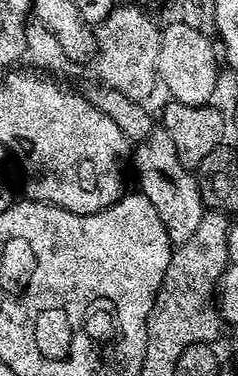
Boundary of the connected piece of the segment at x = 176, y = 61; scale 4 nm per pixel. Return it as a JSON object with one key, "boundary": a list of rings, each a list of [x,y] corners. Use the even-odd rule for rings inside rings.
{"boundary":[[[180,22],[164,25],[161,28],[161,41],[159,42],[159,58],[157,59],[157,74],[160,83],[165,84],[165,88],[170,93],[172,99],[179,102],[187,102],[187,106],[199,106],[209,104],[212,96],[217,92],[217,60],[219,64],[219,52],[213,49],[214,41],[208,36],[204,36],[197,30]]]}

